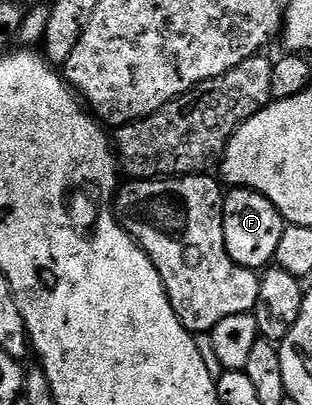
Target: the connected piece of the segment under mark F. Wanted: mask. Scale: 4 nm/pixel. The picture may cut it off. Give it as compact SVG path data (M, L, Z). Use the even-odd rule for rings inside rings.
M236 187L225 193L222 202L222 242L232 264L239 264L248 270L265 269L273 261L286 225L280 210L276 210L276 206L264 198L264 194L251 188Z

